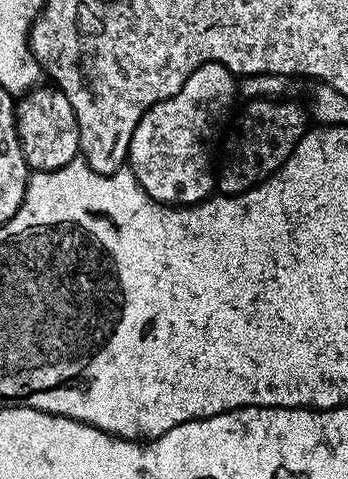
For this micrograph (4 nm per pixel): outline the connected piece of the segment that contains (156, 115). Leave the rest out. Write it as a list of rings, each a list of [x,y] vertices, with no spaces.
[[[225,62],[199,65],[187,78],[187,82],[183,82],[179,91],[148,108],[139,126],[135,126],[128,163],[145,193],[153,200],[160,200],[162,204],[170,206],[188,206],[198,204],[201,200],[208,200],[214,191],[215,172],[209,169],[209,148],[205,145],[205,140],[216,134],[217,119],[228,110],[233,95],[239,92],[239,80],[237,84],[236,78],[229,73],[229,66]]]

